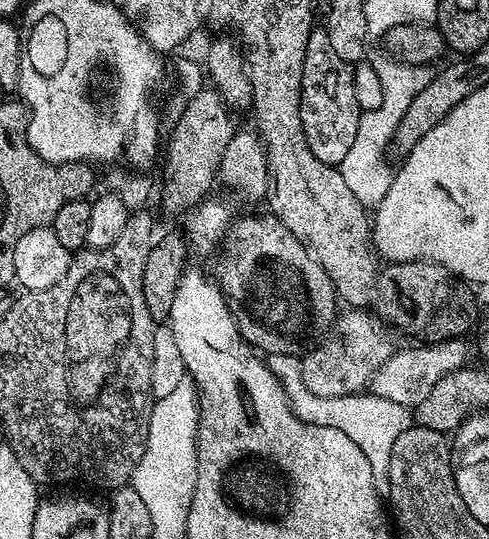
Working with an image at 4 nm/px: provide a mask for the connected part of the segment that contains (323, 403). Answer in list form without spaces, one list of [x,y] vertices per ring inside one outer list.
[[[288,350],[276,352],[270,359],[271,370],[280,379],[280,385],[288,396],[288,405],[294,410],[294,414],[298,414],[298,418],[302,418],[302,422],[314,422],[314,426],[334,426],[334,430],[342,430],[342,434],[346,434],[346,438],[352,439],[358,445],[358,450],[366,454],[366,462],[370,462],[376,489],[381,494],[387,493],[390,450],[394,446],[394,438],[398,438],[398,434],[409,427],[409,409],[398,406],[398,402],[390,402],[371,394],[322,398],[322,394],[314,394],[304,385],[300,361],[299,355]]]

